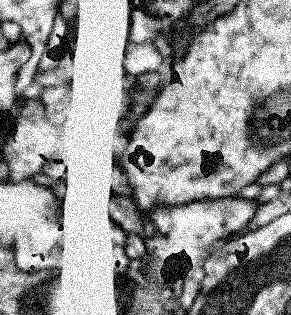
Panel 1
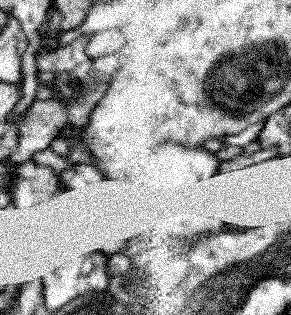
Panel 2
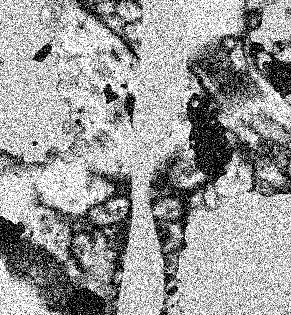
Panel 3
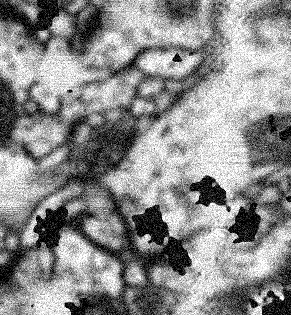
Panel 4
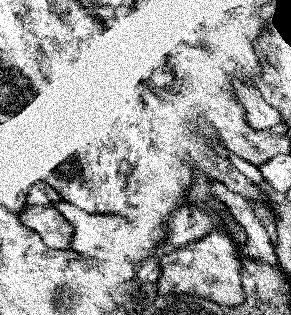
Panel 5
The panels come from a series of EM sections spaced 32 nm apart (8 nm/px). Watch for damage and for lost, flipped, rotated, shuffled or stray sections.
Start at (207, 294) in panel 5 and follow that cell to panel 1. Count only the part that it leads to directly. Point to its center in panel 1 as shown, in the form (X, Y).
(45, 240)

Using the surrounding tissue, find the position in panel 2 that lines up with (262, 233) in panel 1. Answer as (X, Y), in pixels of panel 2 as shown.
(242, 236)

